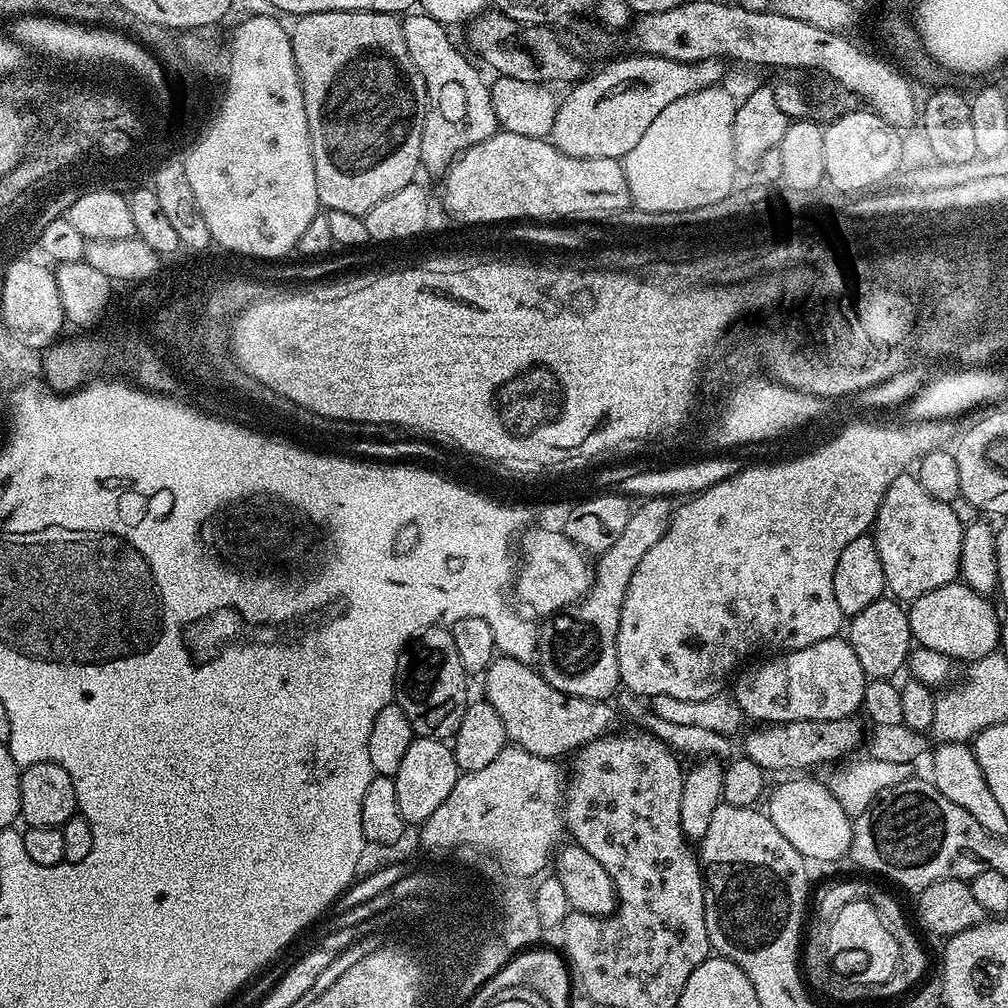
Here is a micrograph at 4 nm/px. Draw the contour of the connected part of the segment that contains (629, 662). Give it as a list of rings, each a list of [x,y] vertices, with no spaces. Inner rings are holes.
[[[939,420],[922,421],[920,423],[901,422],[897,428],[887,428],[884,424],[852,424],[844,428],[829,444],[800,456],[797,460],[784,460],[781,464],[764,464],[761,468],[745,467],[735,476],[720,481],[708,489],[695,493],[685,499],[684,505],[677,507],[672,513],[672,521],[668,523],[666,534],[646,550],[642,562],[638,562],[638,570],[630,578],[630,586],[626,586],[626,598],[622,602],[622,614],[618,626],[618,670],[621,685],[629,688],[636,696],[651,698],[658,694],[670,694],[670,698],[682,698],[690,702],[705,700],[711,696],[719,696],[725,691],[724,683],[728,675],[747,658],[751,652],[768,652],[771,648],[794,652],[808,647],[823,639],[839,637],[846,624],[844,612],[834,599],[834,566],[838,566],[838,554],[854,542],[854,538],[865,535],[876,523],[878,506],[894,478],[913,467],[914,462],[935,448],[941,447],[948,436],[948,424]]]

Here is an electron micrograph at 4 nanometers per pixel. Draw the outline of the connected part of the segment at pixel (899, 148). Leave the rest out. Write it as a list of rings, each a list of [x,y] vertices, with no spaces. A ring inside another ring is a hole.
[[[853,110],[847,112],[844,116],[837,116],[835,120],[831,121],[824,128],[824,141],[822,142],[822,154],[826,158],[826,166],[824,167],[825,177],[837,187],[838,190],[852,190],[858,192],[864,192],[865,190],[875,189],[877,186],[875,184],[880,184],[883,180],[888,180],[896,171],[900,168],[900,163],[904,160],[904,144],[900,141],[901,133],[897,129],[893,128],[891,124],[885,122],[881,116],[877,116],[875,112],[871,110],[863,110],[864,112],[859,112],[859,110]]]

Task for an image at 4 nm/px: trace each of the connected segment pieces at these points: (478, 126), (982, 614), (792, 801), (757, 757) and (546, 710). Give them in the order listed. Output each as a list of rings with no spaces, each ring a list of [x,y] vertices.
[[[422,10],[405,15],[402,20],[402,38],[406,38],[406,50],[410,50],[410,58],[414,62],[418,74],[422,74],[423,84],[427,86],[427,110],[424,114],[422,141],[419,146],[421,167],[437,176],[443,175],[455,157],[469,149],[472,144],[481,144],[498,131],[492,90],[476,70],[475,66],[452,45],[448,37],[449,29],[430,18]]]
[[[953,582],[946,586],[938,586],[938,590],[930,590],[930,594],[922,594],[917,600],[907,605],[906,611],[912,639],[921,648],[938,650],[938,654],[946,654],[949,660],[959,662],[973,662],[982,659],[997,651],[1000,642],[1000,621],[1001,617],[996,616],[994,609],[988,605],[985,597],[975,593],[963,582]]]
[[[784,778],[768,800],[766,815],[794,850],[804,856],[805,861],[840,860],[849,855],[852,846],[853,817],[842,810],[842,806],[828,788],[827,783],[816,780]]]
[[[855,715],[838,718],[837,721],[786,721],[784,723],[765,723],[763,726],[756,726],[753,732],[745,731],[743,755],[751,762],[756,762],[764,769],[765,773],[784,772],[780,774],[796,774],[799,768],[812,768],[815,764],[828,764],[841,761],[853,755],[852,750],[863,745],[866,740],[865,721]]]
[[[497,655],[488,671],[483,673],[483,680],[483,699],[498,710],[498,718],[502,718],[502,726],[506,726],[509,741],[530,754],[538,754],[547,760],[567,757],[577,748],[613,731],[616,712],[611,703],[567,696],[554,690],[554,686],[544,681],[531,663]]]

